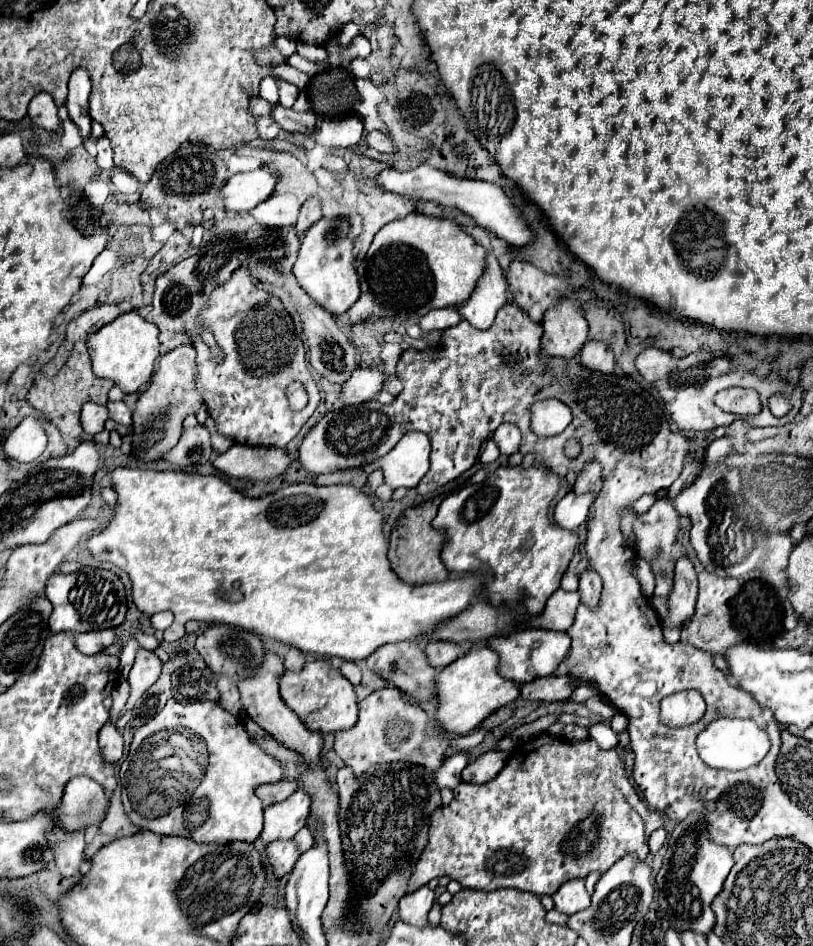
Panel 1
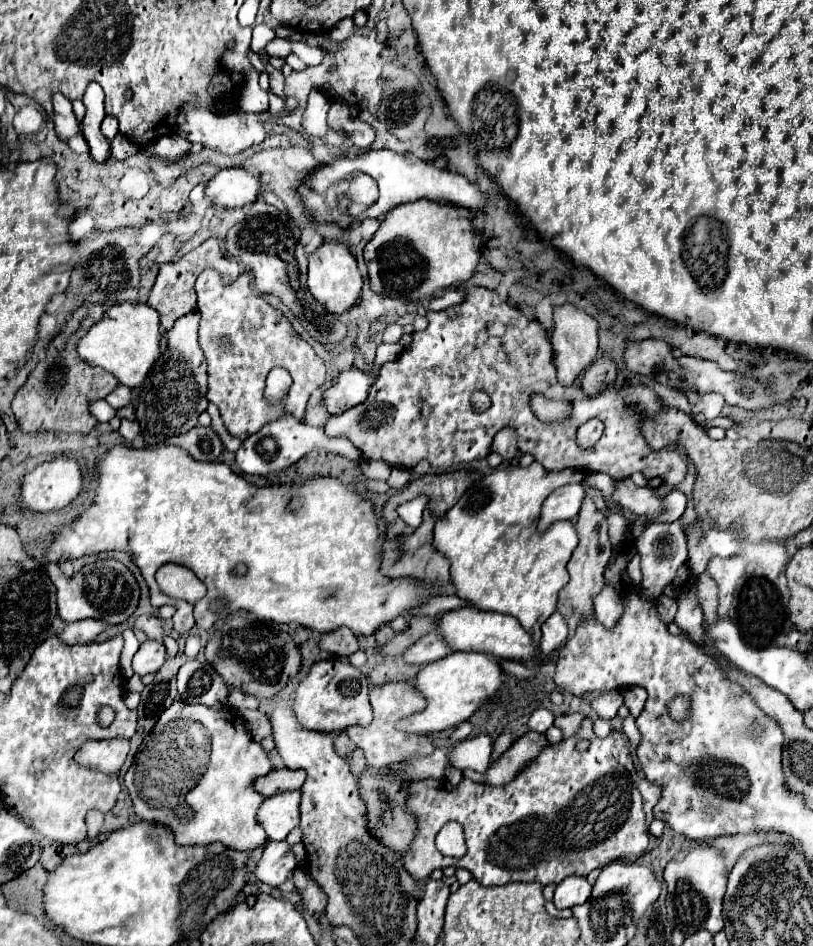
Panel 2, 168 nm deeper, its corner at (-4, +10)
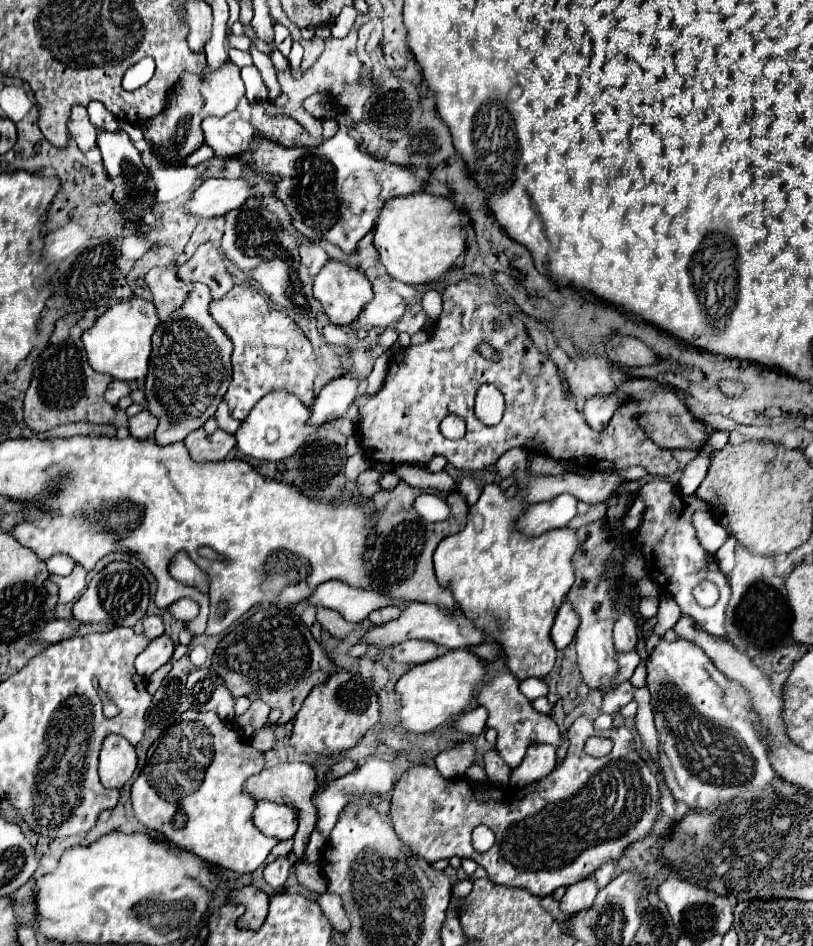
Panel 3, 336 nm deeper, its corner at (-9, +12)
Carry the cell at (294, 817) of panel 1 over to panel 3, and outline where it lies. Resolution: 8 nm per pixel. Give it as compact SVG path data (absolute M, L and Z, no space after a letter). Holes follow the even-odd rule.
M260 800L252 814L254 824L260 832L266 836L272 836L276 840L290 840L296 834L298 828L298 814L290 806L274 804L268 800Z

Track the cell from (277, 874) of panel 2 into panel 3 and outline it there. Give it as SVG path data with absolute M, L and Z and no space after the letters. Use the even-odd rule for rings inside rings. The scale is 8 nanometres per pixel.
M278 858L274 862L270 862L266 868L264 868L264 880L272 886L272 888L280 888L284 886L286 878L288 878L288 870L290 870L290 864L286 858Z

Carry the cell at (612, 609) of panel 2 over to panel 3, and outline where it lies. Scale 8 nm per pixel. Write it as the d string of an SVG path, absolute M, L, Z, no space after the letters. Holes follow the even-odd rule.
M620 612L614 624L614 648L618 652L628 652L636 650L636 644L638 644L636 620L628 612Z

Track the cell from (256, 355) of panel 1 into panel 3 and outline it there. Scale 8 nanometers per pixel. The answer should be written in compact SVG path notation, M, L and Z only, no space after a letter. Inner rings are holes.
M252 284L234 286L224 298L212 300L210 314L218 324L222 324L224 332L234 342L234 376L224 402L236 420L242 422L250 414L252 406L272 390L292 390L292 394L296 394L306 406L312 404L312 382L320 368L314 360L310 340L290 316L272 310L268 300L264 300L260 290Z

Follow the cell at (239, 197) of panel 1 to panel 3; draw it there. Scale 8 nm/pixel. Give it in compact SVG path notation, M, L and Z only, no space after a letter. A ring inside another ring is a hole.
M208 178L196 188L186 202L186 214L200 218L224 216L226 212L240 208L250 196L250 184L244 178Z

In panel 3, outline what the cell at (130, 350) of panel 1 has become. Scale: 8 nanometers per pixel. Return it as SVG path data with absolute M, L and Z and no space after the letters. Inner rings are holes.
M130 298L108 308L96 324L82 334L88 362L96 372L108 374L116 380L138 380L146 376L150 358L150 338L160 324L154 304L142 298Z

